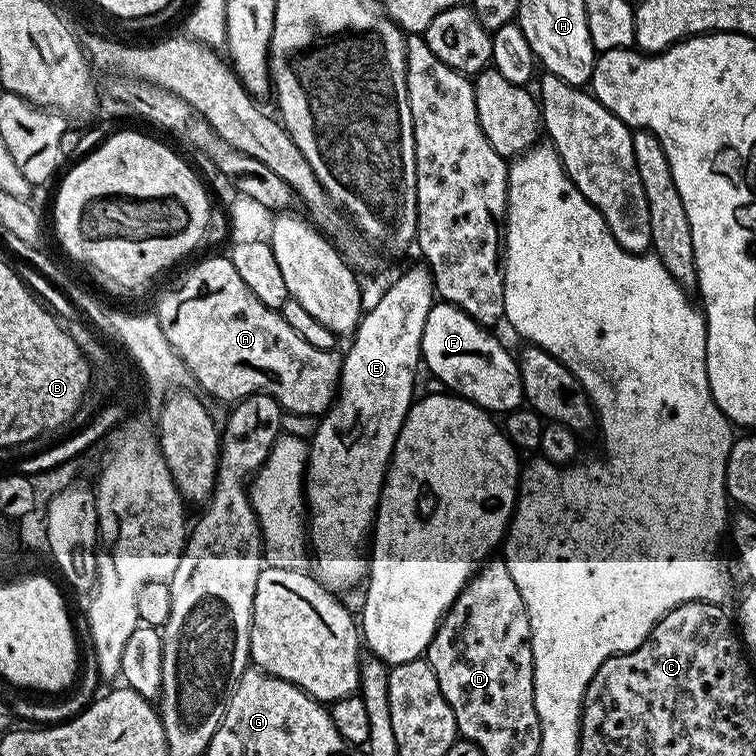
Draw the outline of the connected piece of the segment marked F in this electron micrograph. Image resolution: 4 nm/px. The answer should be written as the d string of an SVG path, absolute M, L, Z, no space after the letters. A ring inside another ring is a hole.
M443 302L433 303L430 314L426 318L426 330L422 330L422 346L420 355L425 369L429 368L442 383L445 384L449 393L463 396L465 400L476 404L489 414L507 414L521 407L525 403L524 391L522 390L522 378L520 366L515 355L512 356L500 345L496 336L491 336L485 325L474 322L470 314L458 310L452 304Z

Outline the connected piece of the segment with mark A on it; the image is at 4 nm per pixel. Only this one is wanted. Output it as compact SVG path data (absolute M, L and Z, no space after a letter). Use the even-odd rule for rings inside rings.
M227 255L212 256L194 265L188 277L157 302L154 313L166 340L188 368L195 387L205 397L235 402L261 392L274 398L284 412L317 418L332 407L336 389L340 387L341 353L330 348L310 346L310 342L302 339L277 309L262 306L262 302L254 298L250 286L242 282Z

